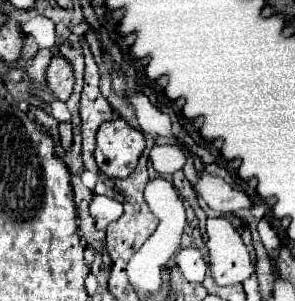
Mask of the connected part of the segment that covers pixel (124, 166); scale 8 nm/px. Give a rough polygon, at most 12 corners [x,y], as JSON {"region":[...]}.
{"region":[[116,117],[100,127],[94,157],[108,177],[128,177],[146,141]]}

